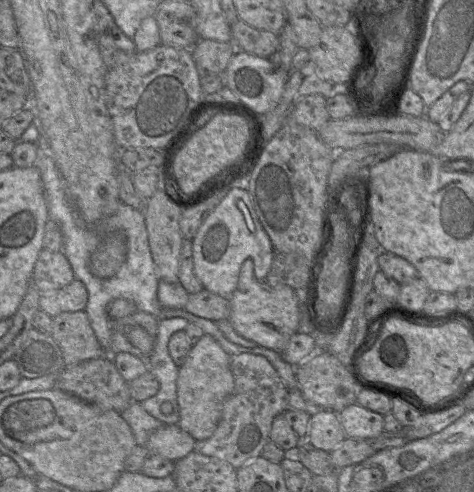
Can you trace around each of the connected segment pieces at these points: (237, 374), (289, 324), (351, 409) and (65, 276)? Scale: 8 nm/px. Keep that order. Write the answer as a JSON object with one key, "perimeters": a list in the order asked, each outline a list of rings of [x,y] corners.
{"perimeters":[[[[253,353],[231,355],[230,367],[234,377],[234,388],[224,403],[221,420],[210,438],[196,441],[193,451],[224,460],[235,469],[239,469],[261,455],[264,445],[270,440],[270,431],[274,419],[288,409],[289,390],[275,368],[262,355]]],[[[247,259],[242,263],[236,290],[229,298],[228,321],[234,330],[259,346],[279,353],[285,351],[291,337],[298,332],[300,308],[296,292],[290,286],[269,286],[254,276],[254,264]]],[[[353,403],[338,413],[346,438],[373,440],[384,432],[384,416]]],[[[41,249],[32,270],[31,283],[40,294],[56,292],[75,279],[72,267],[62,251]]]]}

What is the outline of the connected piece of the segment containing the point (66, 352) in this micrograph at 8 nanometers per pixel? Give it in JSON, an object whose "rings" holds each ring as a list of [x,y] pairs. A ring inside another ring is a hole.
{"rings":[[[84,310],[53,317],[50,335],[60,348],[64,367],[105,355]]]}

